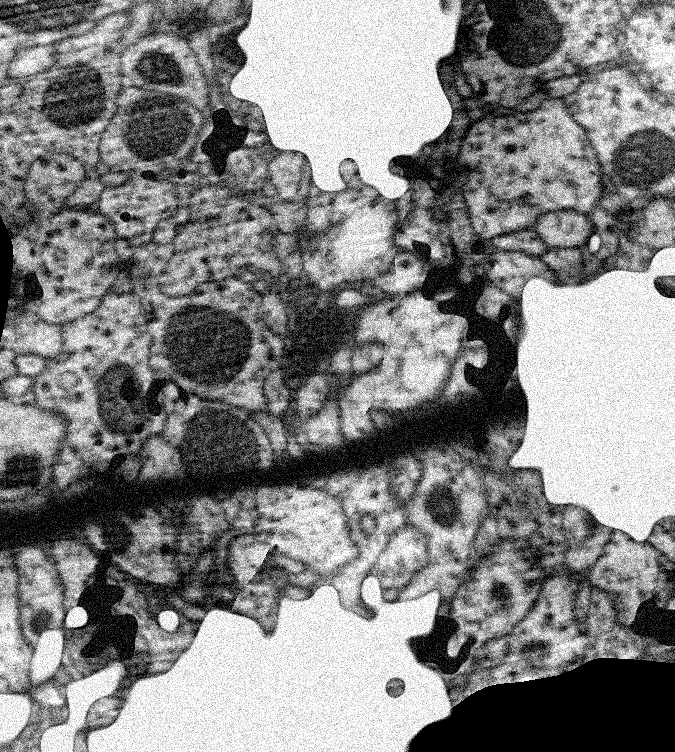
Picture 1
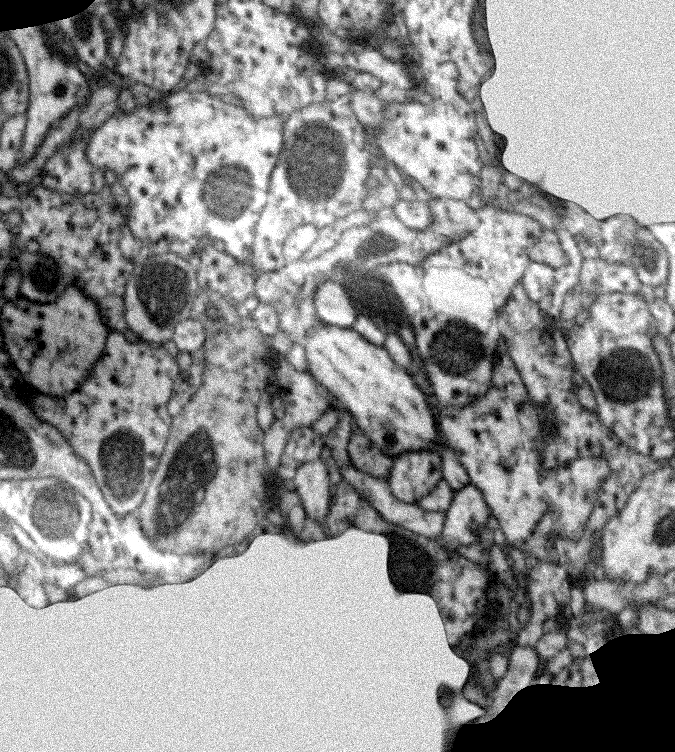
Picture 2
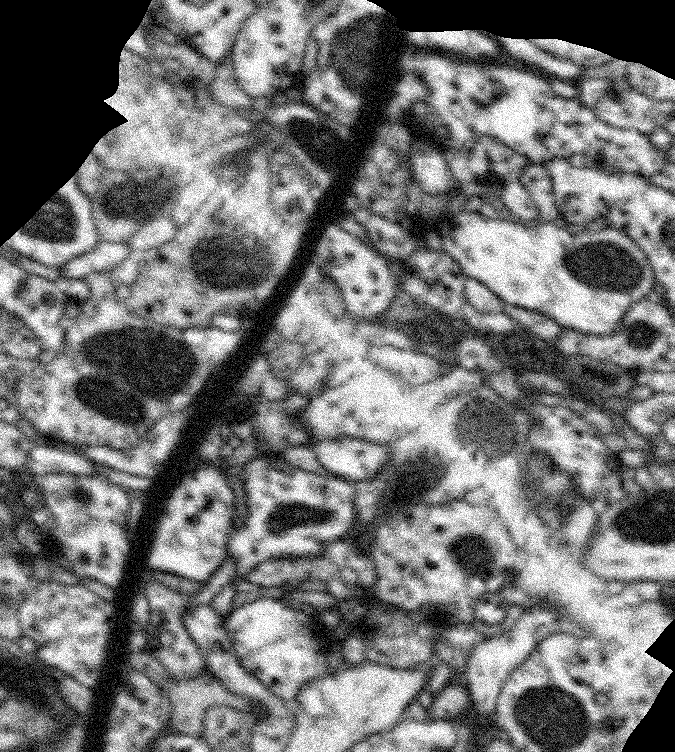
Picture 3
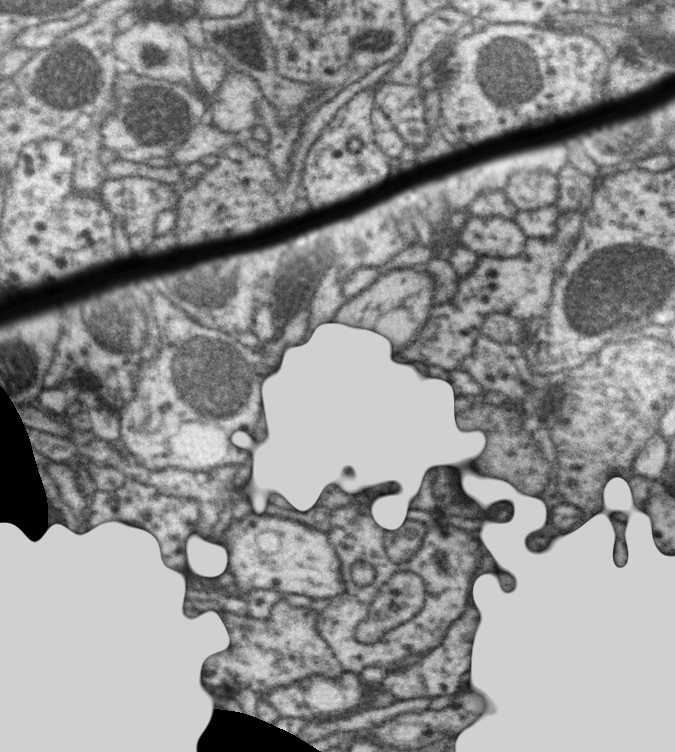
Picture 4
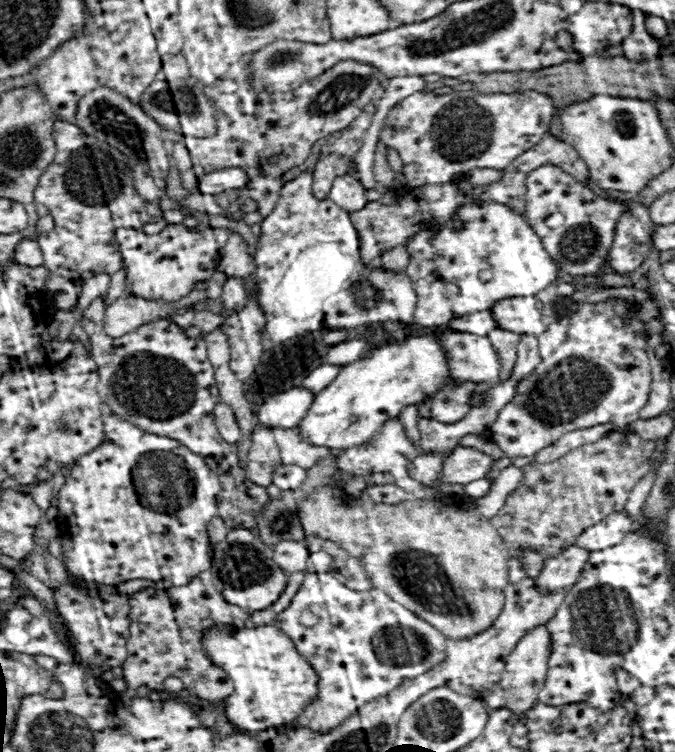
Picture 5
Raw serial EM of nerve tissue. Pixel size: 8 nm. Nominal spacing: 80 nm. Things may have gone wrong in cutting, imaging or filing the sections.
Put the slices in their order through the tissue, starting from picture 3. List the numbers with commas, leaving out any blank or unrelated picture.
3, 4, 1, 5, 2

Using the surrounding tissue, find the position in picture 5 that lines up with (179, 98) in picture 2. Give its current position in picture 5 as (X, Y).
(61, 508)

